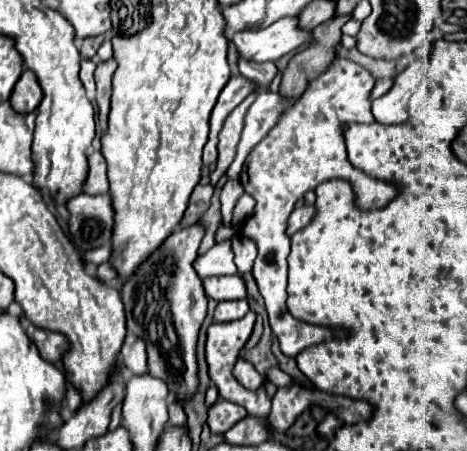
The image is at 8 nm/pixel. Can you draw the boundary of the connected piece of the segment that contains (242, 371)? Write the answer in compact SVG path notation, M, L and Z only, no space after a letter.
M238 362L234 366L234 378L248 390L258 390L262 386L262 374L258 374L252 362Z

